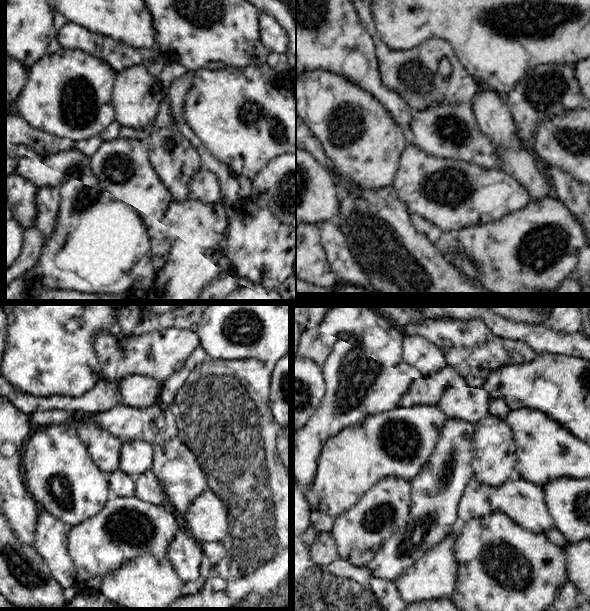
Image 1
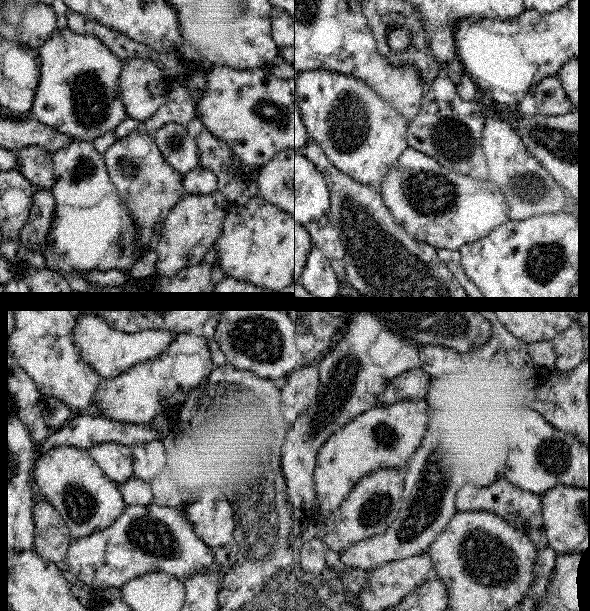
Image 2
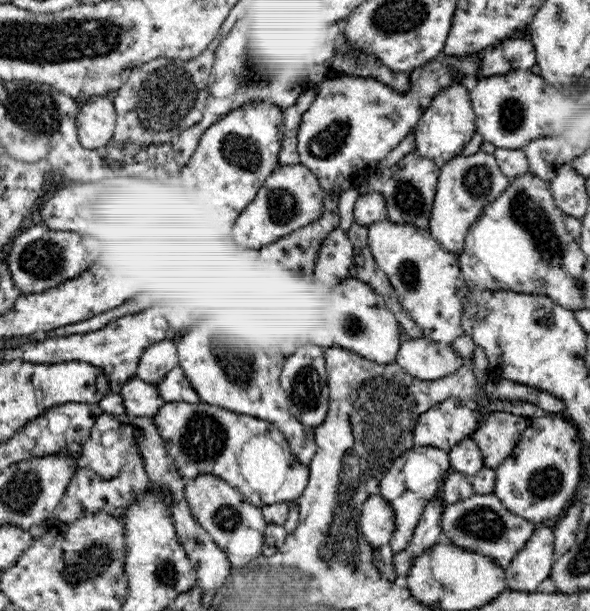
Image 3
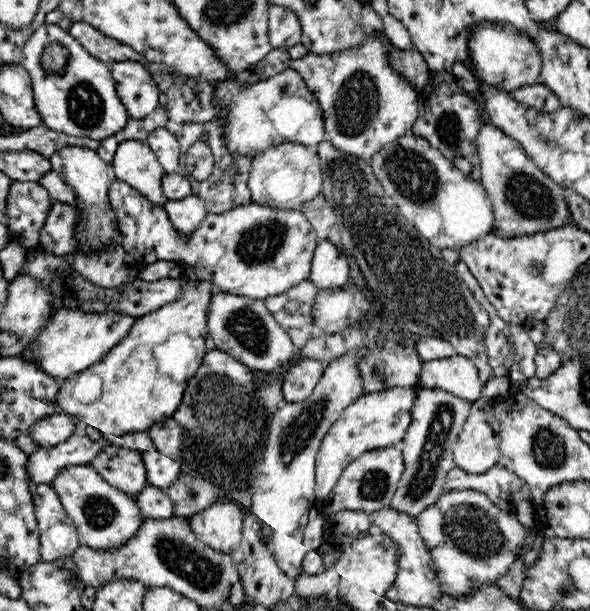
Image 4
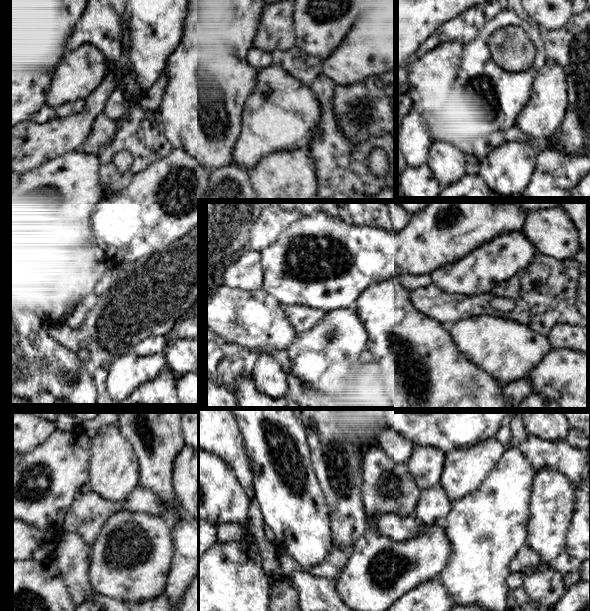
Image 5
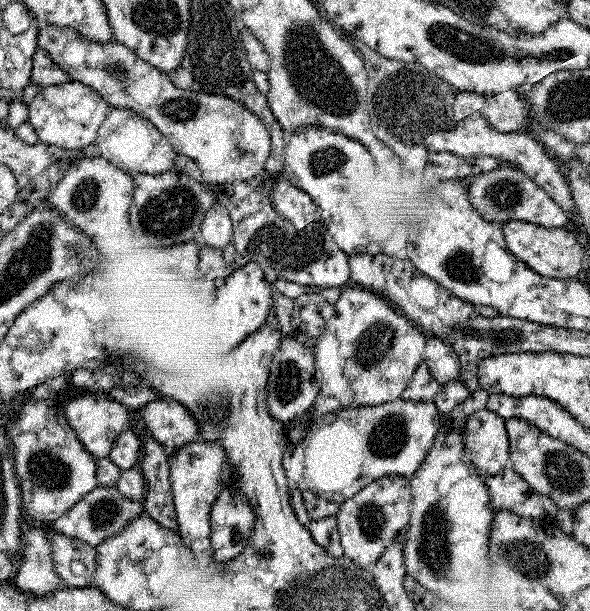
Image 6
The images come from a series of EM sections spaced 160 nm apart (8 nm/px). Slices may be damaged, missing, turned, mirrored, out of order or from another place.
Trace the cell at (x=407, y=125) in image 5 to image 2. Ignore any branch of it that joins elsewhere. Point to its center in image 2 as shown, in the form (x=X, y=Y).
(x=178, y=146)

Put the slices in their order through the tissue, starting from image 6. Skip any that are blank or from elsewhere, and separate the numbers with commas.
6, 3, 1, 2, 4, 5

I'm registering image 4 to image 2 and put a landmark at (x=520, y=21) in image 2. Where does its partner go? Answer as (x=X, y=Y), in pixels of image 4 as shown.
(x=512, y=16)

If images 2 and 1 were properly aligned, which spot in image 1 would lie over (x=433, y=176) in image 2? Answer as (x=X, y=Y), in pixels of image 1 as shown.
(x=435, y=166)

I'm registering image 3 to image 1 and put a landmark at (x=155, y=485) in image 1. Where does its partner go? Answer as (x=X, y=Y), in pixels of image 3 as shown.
(x=438, y=485)

